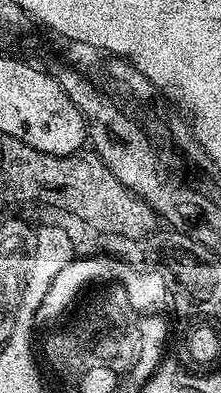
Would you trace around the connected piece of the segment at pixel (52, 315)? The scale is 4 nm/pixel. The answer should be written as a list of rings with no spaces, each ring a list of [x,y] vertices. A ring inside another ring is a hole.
[[[96,253],[74,258],[55,276],[55,280],[35,313],[36,326],[42,329],[42,327],[57,322],[74,305],[83,289],[95,282],[99,282],[99,285],[118,285],[130,299],[130,305],[139,313],[154,315],[157,307],[163,305],[163,279],[159,275],[149,273],[149,285],[147,285],[147,279],[143,279],[135,271],[131,273],[131,267],[109,261],[102,253]],[[131,281],[133,281],[133,289],[131,289]]]

